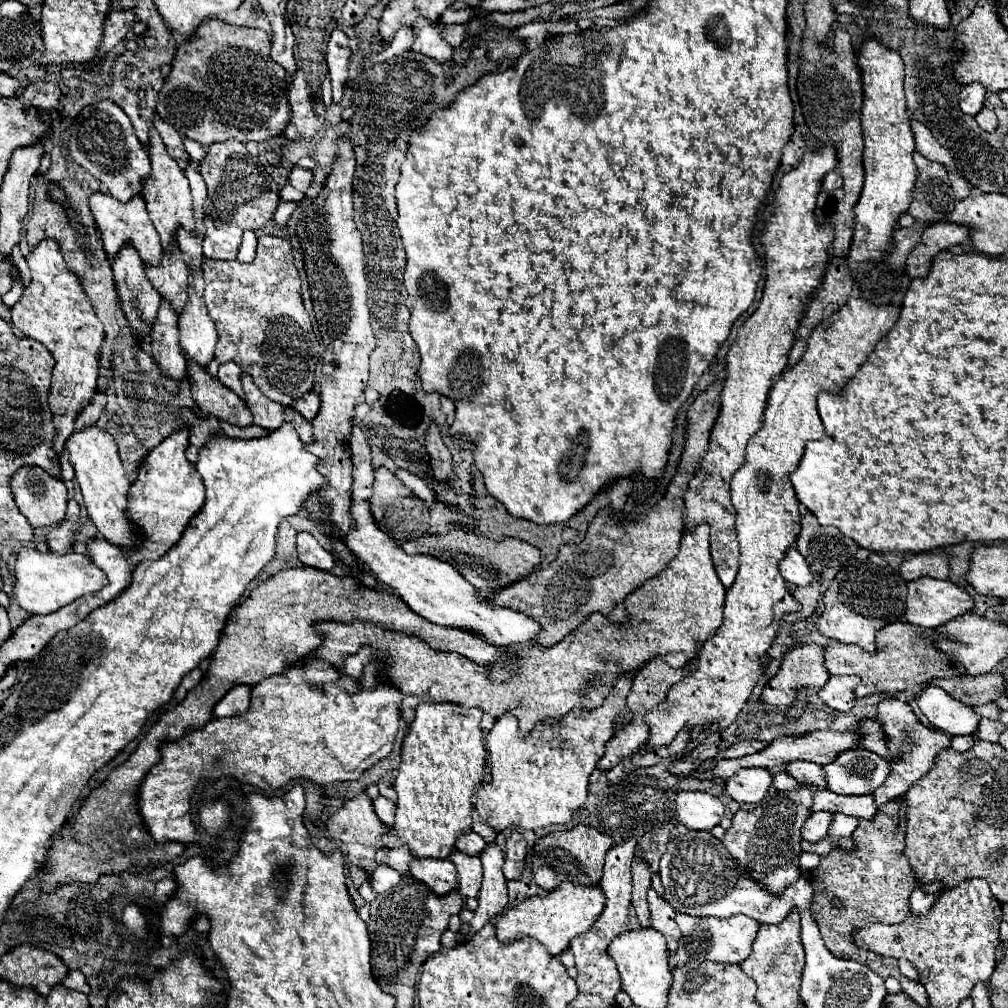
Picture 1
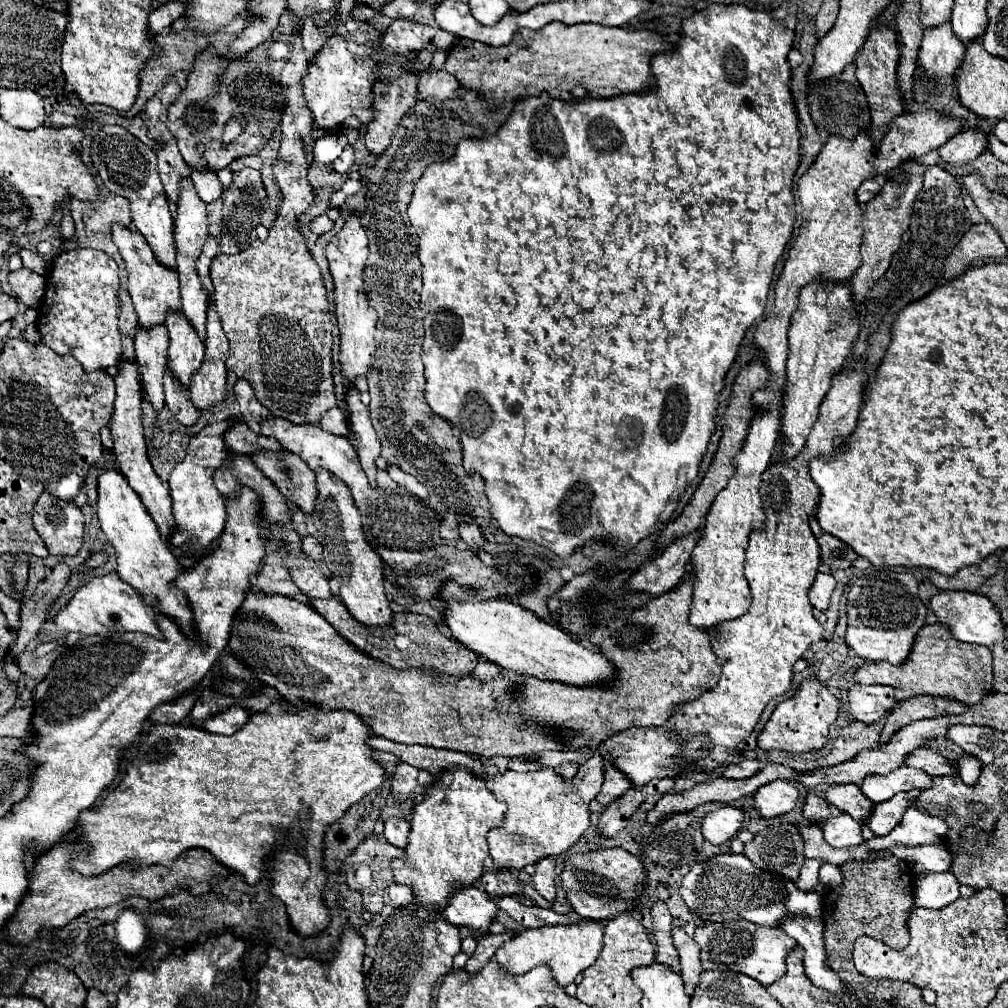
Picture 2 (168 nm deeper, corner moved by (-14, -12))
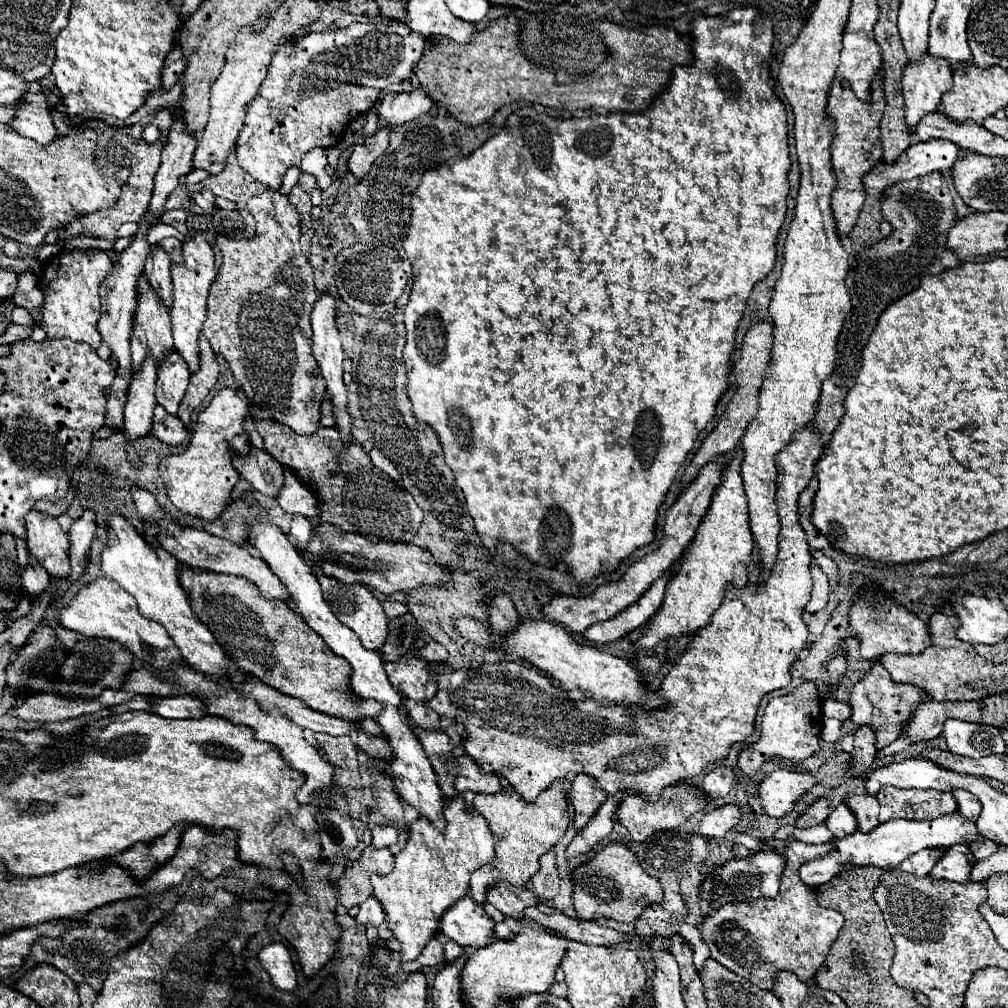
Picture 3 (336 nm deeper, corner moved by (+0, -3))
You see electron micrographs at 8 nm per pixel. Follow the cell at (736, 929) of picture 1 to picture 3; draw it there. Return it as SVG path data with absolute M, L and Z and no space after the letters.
M794 841L784 851L786 867L776 897L758 897L750 903L724 905L710 917L704 917L698 927L704 941L712 949L712 957L764 991L772 991L774 975L778 971L790 971L804 983L812 981L818 967L826 961L826 955L844 925L844 917L838 911L818 905L814 889L800 881L798 867L812 859L824 857L826 851L832 849L832 841L824 845Z

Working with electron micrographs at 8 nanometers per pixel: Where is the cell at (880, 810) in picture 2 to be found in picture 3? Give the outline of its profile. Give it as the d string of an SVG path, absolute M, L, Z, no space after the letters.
M882 787L876 795L880 801L880 823L890 819L934 819L954 813L956 799L952 793L932 789L898 789Z

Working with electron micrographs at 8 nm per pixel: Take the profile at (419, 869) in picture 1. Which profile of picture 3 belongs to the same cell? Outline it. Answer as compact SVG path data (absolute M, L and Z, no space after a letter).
M464 895L454 907L450 907L440 921L442 933L462 947L486 947L496 939L494 921L478 907L470 895Z

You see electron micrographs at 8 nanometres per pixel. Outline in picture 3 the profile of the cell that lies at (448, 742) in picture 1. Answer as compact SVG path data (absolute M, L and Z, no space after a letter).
M456 795L454 799L450 799L446 803L444 819L446 819L446 831L440 833L432 827L432 823L426 817L418 817L412 823L412 829L408 833L408 843L406 843L404 851L396 855L394 871L386 877L372 875L372 879L370 879L372 889L374 889L372 895L382 903L388 927L402 945L402 949L400 949L402 963L414 961L422 953L422 949L434 939L434 935L440 933L438 923L440 923L444 911L450 909L458 899L462 899L468 893L470 875L478 867L490 865L494 861L494 839L492 839L492 833L486 825L486 819L482 819L482 815L478 815L478 813L468 813L462 795Z

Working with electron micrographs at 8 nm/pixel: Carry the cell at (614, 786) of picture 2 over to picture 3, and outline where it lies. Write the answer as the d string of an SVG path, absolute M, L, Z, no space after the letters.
M576 775L572 779L568 799L576 811L576 817L574 817L576 831L582 831L586 827L586 823L592 819L598 807L606 801L606 797L608 797L606 793L594 787L594 779L590 775Z

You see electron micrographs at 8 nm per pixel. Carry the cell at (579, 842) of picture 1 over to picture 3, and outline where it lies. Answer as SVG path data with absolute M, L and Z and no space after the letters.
M610 843L594 859L578 867L574 875L574 907L578 919L614 919L620 923L636 921L646 907L662 903L662 885L656 877L650 877L642 867L638 857L626 849L622 843Z

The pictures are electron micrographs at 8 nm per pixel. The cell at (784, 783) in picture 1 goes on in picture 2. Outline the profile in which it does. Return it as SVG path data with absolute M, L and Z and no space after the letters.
M808 792L808 796L804 798L802 812L804 812L804 818L808 818L808 820L822 820L822 818L830 816L828 802L820 800L820 796L816 796L814 792Z

